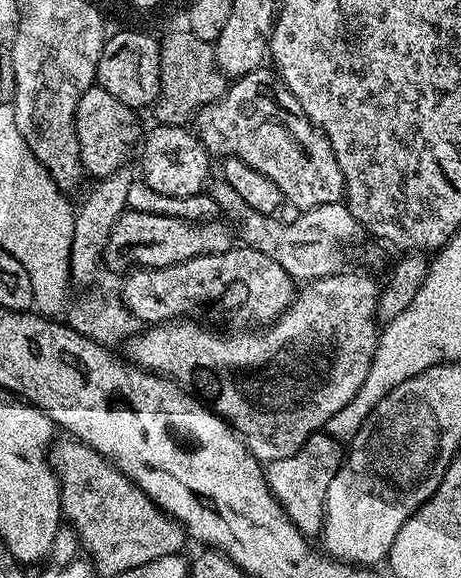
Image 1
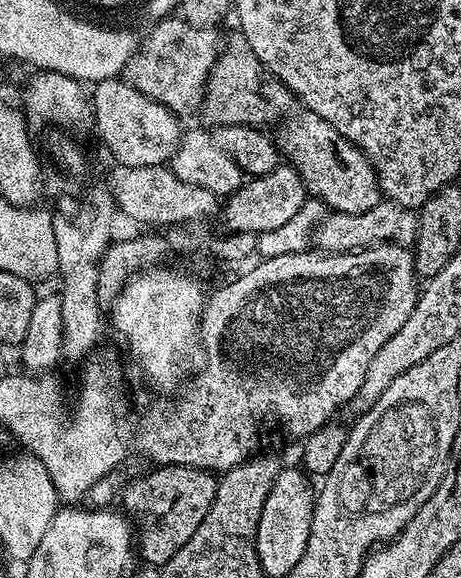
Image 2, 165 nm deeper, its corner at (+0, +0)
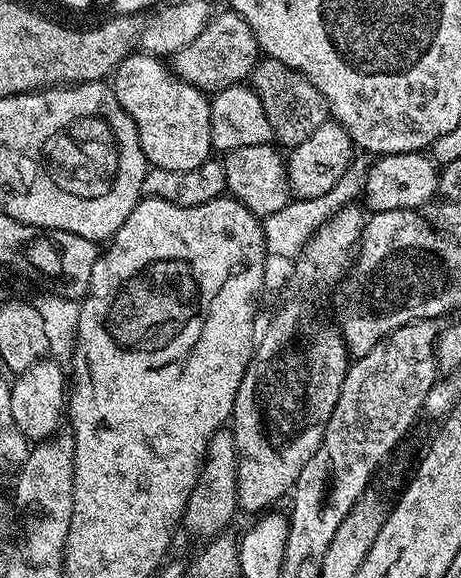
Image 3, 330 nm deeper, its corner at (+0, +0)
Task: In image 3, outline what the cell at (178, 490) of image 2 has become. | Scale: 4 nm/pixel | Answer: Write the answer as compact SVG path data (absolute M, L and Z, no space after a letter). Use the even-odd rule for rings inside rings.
M222 427L210 438L204 451L204 464L196 479L194 490L184 511L183 527L189 528L196 536L215 538L225 531L224 528L238 513L238 482L236 481L236 443L231 431Z

